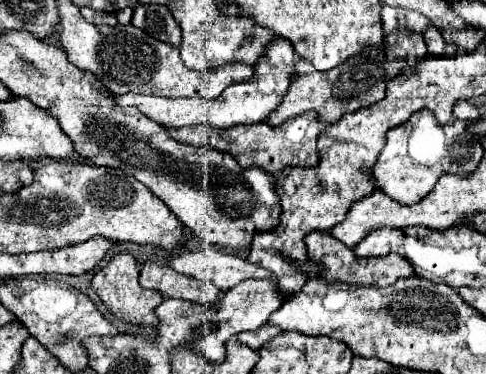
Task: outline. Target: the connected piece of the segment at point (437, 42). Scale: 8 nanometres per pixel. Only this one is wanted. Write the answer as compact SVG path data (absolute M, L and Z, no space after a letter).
M429 25L429 29L423 31L423 37L427 39L427 49L433 55L455 55L457 47L449 41L443 39L443 35L439 35L439 29L435 29L435 25Z

